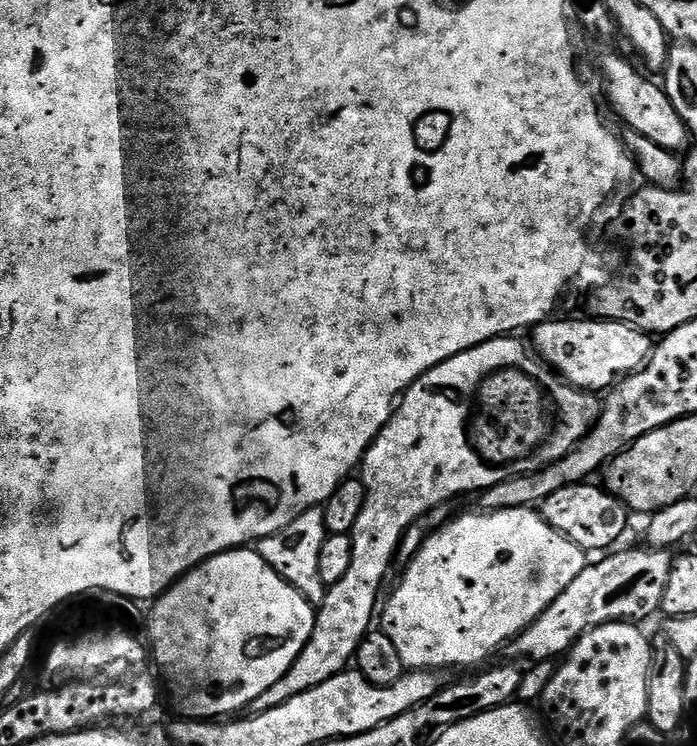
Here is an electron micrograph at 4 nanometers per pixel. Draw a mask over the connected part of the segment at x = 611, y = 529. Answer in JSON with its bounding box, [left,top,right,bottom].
[542,482,630,554]

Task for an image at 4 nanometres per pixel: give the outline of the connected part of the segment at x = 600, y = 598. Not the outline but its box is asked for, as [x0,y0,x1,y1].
[506,548,674,662]

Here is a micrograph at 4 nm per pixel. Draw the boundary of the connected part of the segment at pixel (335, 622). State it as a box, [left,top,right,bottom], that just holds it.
[250,335,566,716]

